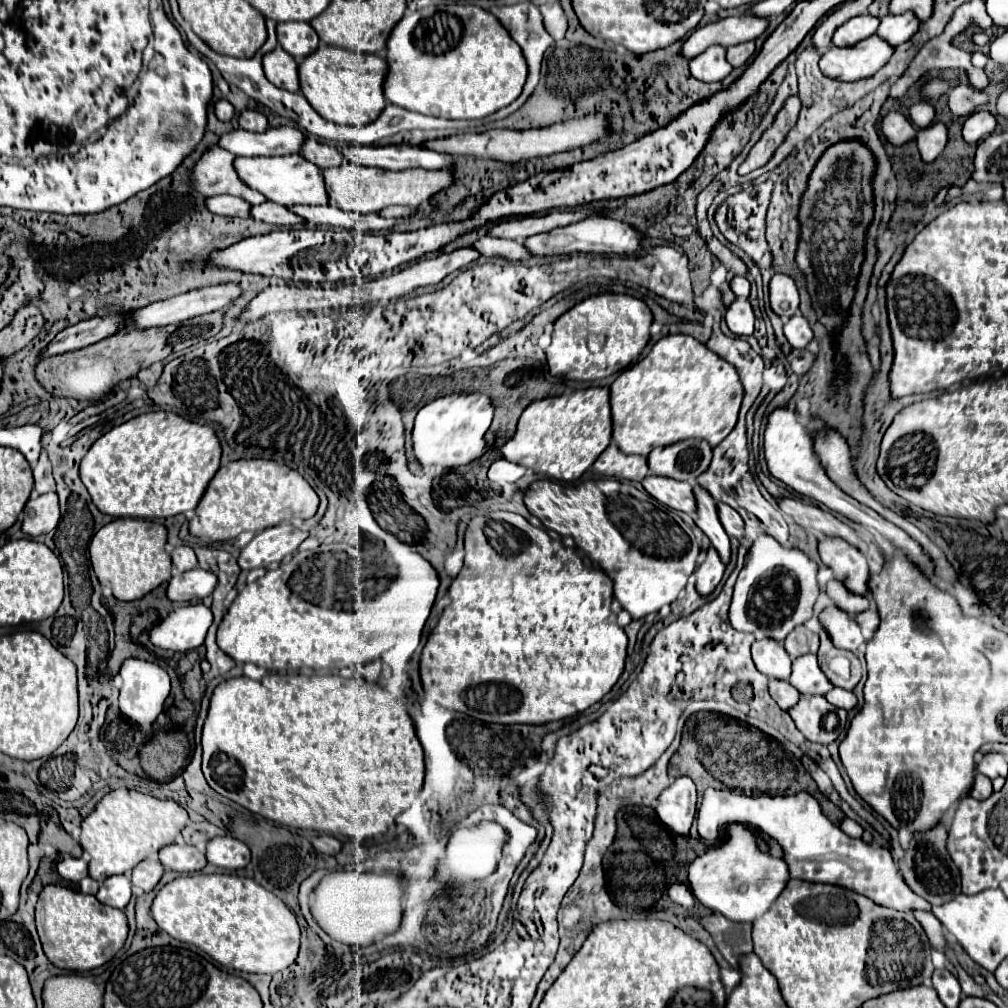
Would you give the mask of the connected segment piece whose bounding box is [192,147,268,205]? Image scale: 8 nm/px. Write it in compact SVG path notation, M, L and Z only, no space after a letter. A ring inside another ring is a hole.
M222 147L208 149L194 167L192 173L194 187L206 197L228 193L228 195L238 195L252 205L268 201L266 197L262 197L262 193L244 185L238 173L234 173L234 161L236 161L234 153L226 153L226 149Z

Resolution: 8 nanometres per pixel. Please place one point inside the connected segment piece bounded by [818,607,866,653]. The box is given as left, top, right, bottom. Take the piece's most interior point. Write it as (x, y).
(845, 633)

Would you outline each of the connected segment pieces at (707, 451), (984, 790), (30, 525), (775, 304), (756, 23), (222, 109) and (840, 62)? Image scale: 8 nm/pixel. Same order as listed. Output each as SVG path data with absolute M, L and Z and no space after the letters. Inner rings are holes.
M684 439L666 447L656 447L648 455L648 467L652 475L662 475L678 481L696 483L712 459L712 447L702 439Z
M978 773L976 779L974 779L974 785L972 785L970 797L982 801L982 799L986 799L986 797L990 797L990 795L992 795L992 781L990 781L986 775Z
M46 493L40 495L38 499L30 499L24 507L24 521L22 521L22 531L26 535L42 535L50 533L58 527L62 511L60 511L60 501L58 493Z
M774 275L770 281L770 307L784 321L790 319L798 311L798 287L792 277Z
M738 15L738 17L726 17L716 23L708 23L700 29L696 29L684 43L682 53L692 59L706 51L710 45L722 45L730 47L742 41L758 39L770 25L770 19L766 17L754 17L754 15Z
M220 99L220 101L216 103L214 111L216 111L216 117L218 117L220 121L230 121L230 119L234 117L234 105L232 105L230 101L226 101L226 99Z
M872 35L852 47L832 47L820 59L820 69L826 77L838 81L858 81L872 77L890 61L894 47L882 37Z

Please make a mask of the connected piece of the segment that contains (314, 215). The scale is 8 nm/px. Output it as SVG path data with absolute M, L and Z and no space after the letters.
M294 205L290 207L290 211L294 211L296 215L304 217L306 221L314 223L314 225L336 225L336 227L346 227L350 229L350 225L346 225L346 211L340 211L338 207L320 207L320 205Z

